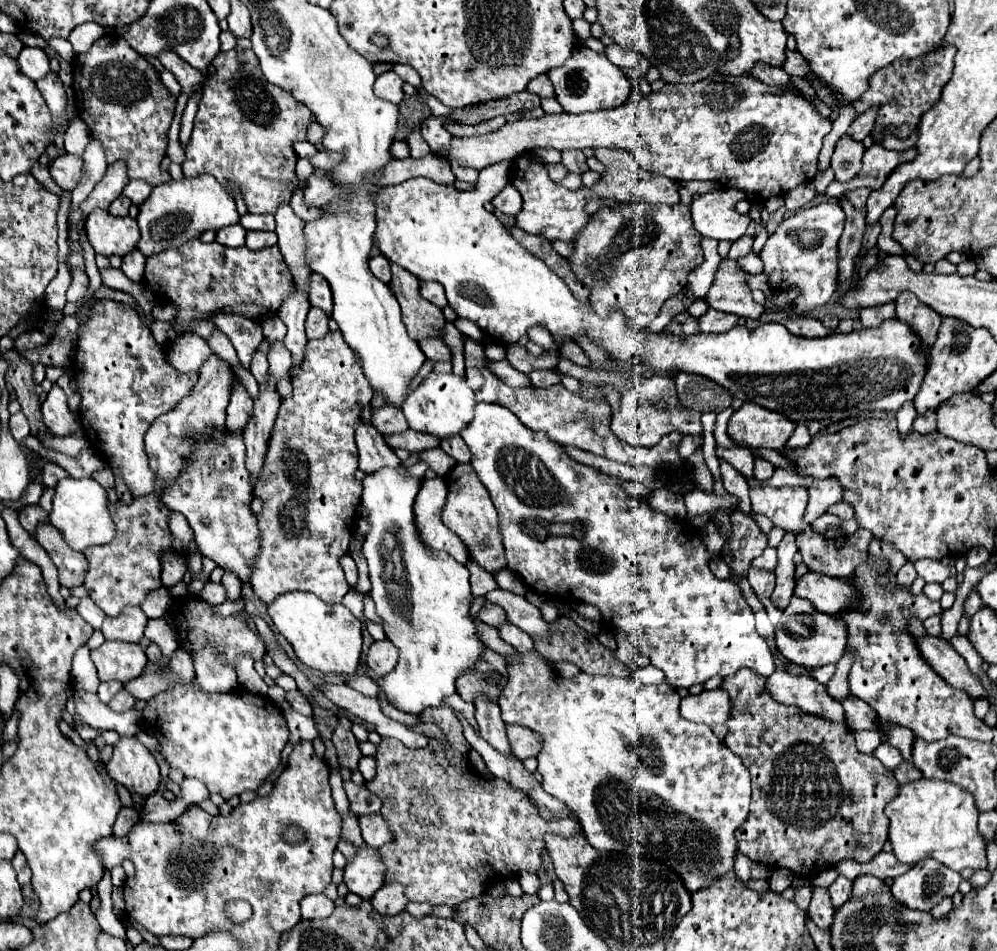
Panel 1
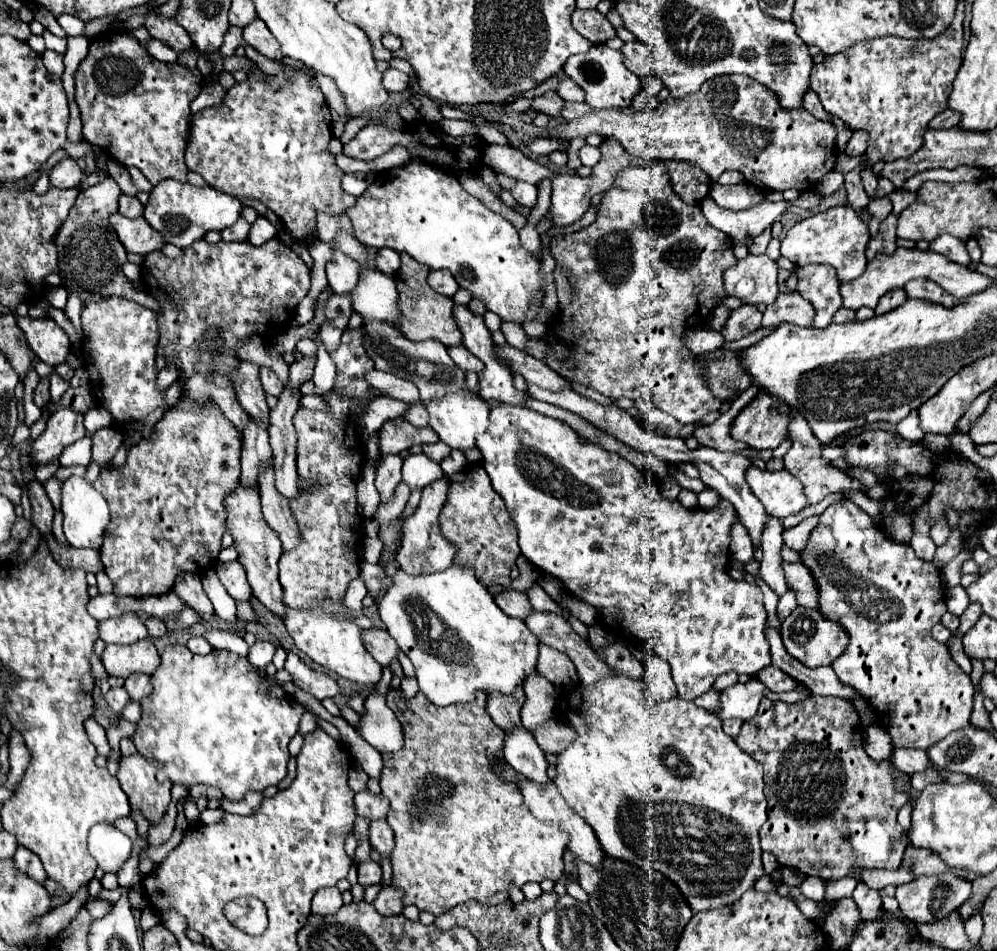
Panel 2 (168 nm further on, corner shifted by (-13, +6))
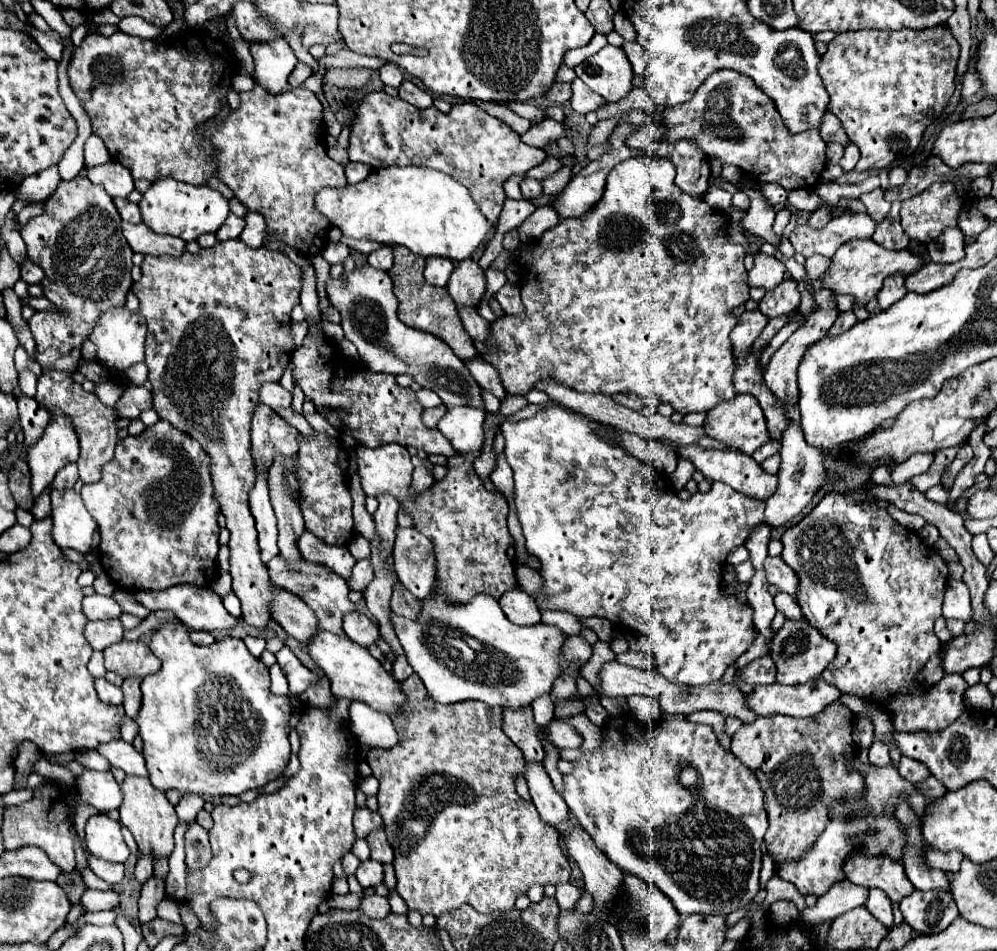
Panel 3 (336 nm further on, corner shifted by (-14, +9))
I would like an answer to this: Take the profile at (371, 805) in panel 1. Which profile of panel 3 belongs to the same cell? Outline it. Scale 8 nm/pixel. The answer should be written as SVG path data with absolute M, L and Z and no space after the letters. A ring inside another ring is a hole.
M357 807L353 817L353 827L357 837L367 837L373 829L383 827L383 817L379 815L379 811L371 811L369 807Z

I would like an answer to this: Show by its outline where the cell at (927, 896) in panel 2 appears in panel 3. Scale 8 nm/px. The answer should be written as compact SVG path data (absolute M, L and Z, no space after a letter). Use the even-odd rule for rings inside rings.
M913 891L901 899L903 919L919 933L931 935L947 929L959 915L955 899L949 891Z

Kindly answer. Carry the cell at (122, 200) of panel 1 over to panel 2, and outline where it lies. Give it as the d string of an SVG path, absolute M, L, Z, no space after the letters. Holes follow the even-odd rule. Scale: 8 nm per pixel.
M122 194L120 200L118 200L118 204L120 204L118 212L120 212L122 216L126 216L126 218L138 218L138 216L142 216L142 212L144 212L144 206L142 206L142 202L140 202L136 196L126 196L126 194Z

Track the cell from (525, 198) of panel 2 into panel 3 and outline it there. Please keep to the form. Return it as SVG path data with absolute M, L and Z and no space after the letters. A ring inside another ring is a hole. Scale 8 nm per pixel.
M523 179L521 181L521 193L529 201L537 201L541 197L541 181L537 179Z

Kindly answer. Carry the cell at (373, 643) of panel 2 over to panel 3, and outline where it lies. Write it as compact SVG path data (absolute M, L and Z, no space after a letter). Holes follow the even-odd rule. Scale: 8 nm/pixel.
M347 613L347 617L343 617L343 631L361 647L371 647L381 637L379 627L361 613Z

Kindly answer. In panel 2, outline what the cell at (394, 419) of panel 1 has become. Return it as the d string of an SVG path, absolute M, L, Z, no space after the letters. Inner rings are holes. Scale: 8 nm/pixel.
M414 404L404 416L406 416L408 422L412 422L412 424L418 426L418 428L428 426L428 412L426 412L426 408L420 406L420 404Z

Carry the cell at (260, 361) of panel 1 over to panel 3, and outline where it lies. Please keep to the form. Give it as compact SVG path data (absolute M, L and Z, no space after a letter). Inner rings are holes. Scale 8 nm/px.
M263 383L259 389L259 399L273 411L291 405L291 393L285 387L281 387L281 383Z

